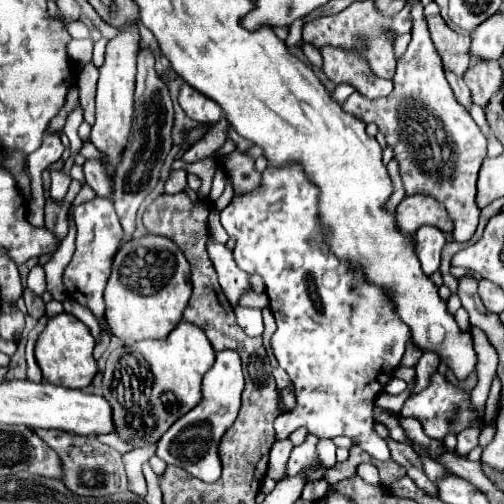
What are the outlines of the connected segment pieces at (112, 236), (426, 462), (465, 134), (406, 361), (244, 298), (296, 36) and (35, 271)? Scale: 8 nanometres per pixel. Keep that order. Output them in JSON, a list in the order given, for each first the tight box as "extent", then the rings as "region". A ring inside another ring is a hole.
[{"extent":[64,198,122,318],"region":[[[94,198],[86,202],[84,206],[76,206],[74,210],[74,222],[76,222],[76,252],[68,268],[64,270],[64,286],[70,298],[80,302],[82,306],[90,308],[96,318],[104,314],[104,286],[110,276],[112,258],[116,254],[118,242],[122,238],[122,228],[118,222],[118,216],[114,212],[114,206],[110,206],[110,200]]]},{"extent":[420,456,446,482],"region":[[[421,456],[420,458],[423,465],[423,471],[431,481],[436,482],[436,480],[445,476],[446,470],[441,464],[432,461],[432,459],[428,457]]]},{"extent":[342,4,486,242],"region":[[[422,4],[412,6],[412,42],[408,44],[408,50],[404,56],[398,60],[398,68],[394,74],[394,90],[386,98],[378,100],[368,100],[366,96],[354,92],[342,108],[348,114],[360,116],[366,124],[376,122],[380,132],[386,136],[386,142],[394,148],[394,156],[400,164],[400,176],[404,182],[404,190],[408,196],[412,194],[426,194],[436,200],[440,200],[450,218],[454,220],[454,232],[452,238],[456,242],[468,242],[472,234],[476,232],[476,222],[480,216],[480,210],[474,202],[476,198],[476,164],[480,164],[486,158],[486,138],[458,100],[454,100],[452,88],[444,78],[444,68],[442,68],[442,58],[438,52],[434,52],[434,44],[430,40],[430,32],[422,14]]]},{"extent":[402,342,422,366],"region":[[[408,342],[406,354],[404,354],[404,358],[402,358],[402,366],[416,366],[418,360],[420,360],[420,356],[422,356],[422,350],[416,348],[412,342]]]},{"extent":[238,292,268,308],"region":[[[244,292],[240,296],[238,304],[254,306],[254,308],[264,308],[264,306],[268,306],[268,296],[266,294],[256,294],[256,292]]]},{"extent":[285,17,305,48],"region":[[[304,17],[295,20],[289,27],[289,35],[285,41],[285,44],[288,48],[299,44],[302,40],[302,26],[304,25],[305,21]]]},{"extent":[27,266,46,296],"region":[[[34,266],[30,270],[27,277],[27,287],[36,294],[36,296],[42,296],[46,292],[46,282],[44,282],[44,270],[42,266]]]}]

